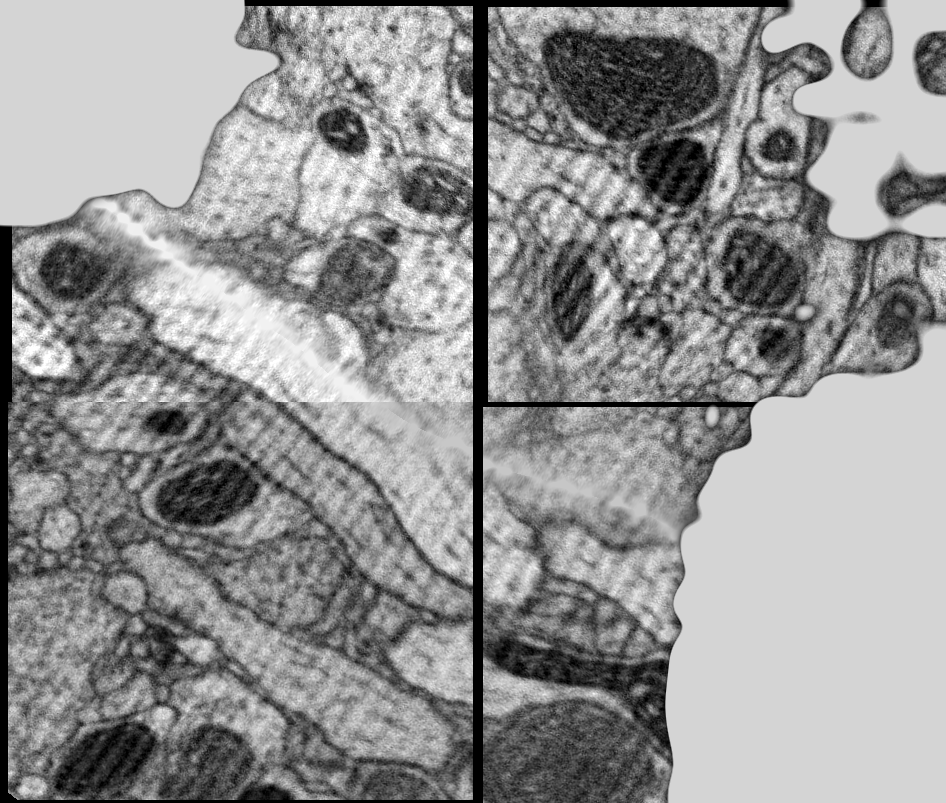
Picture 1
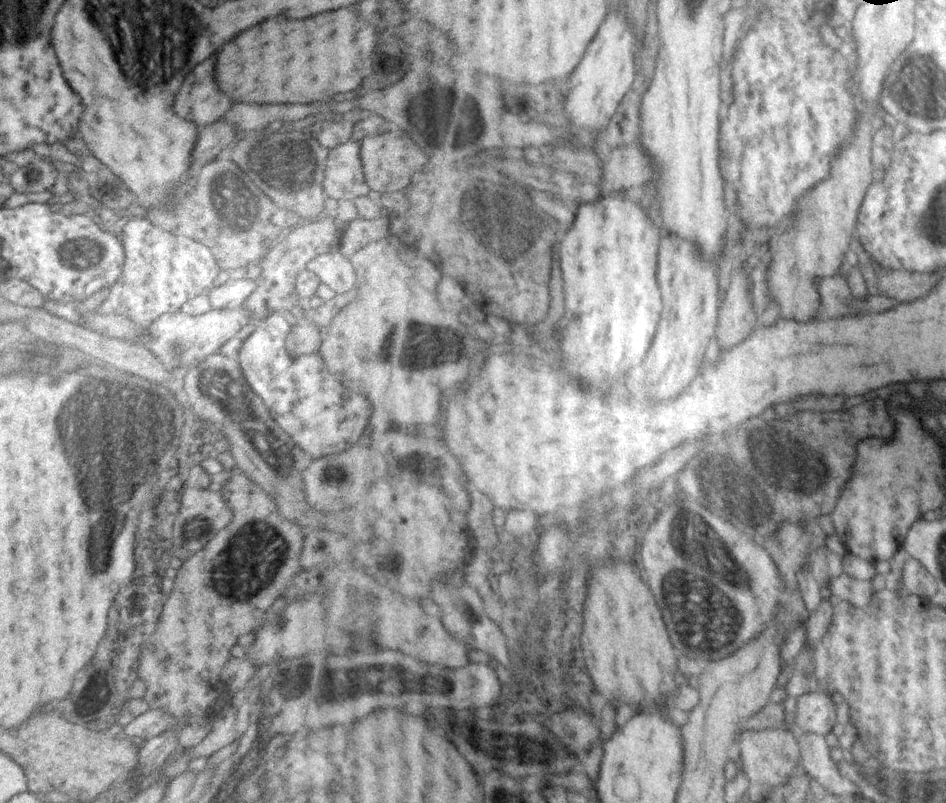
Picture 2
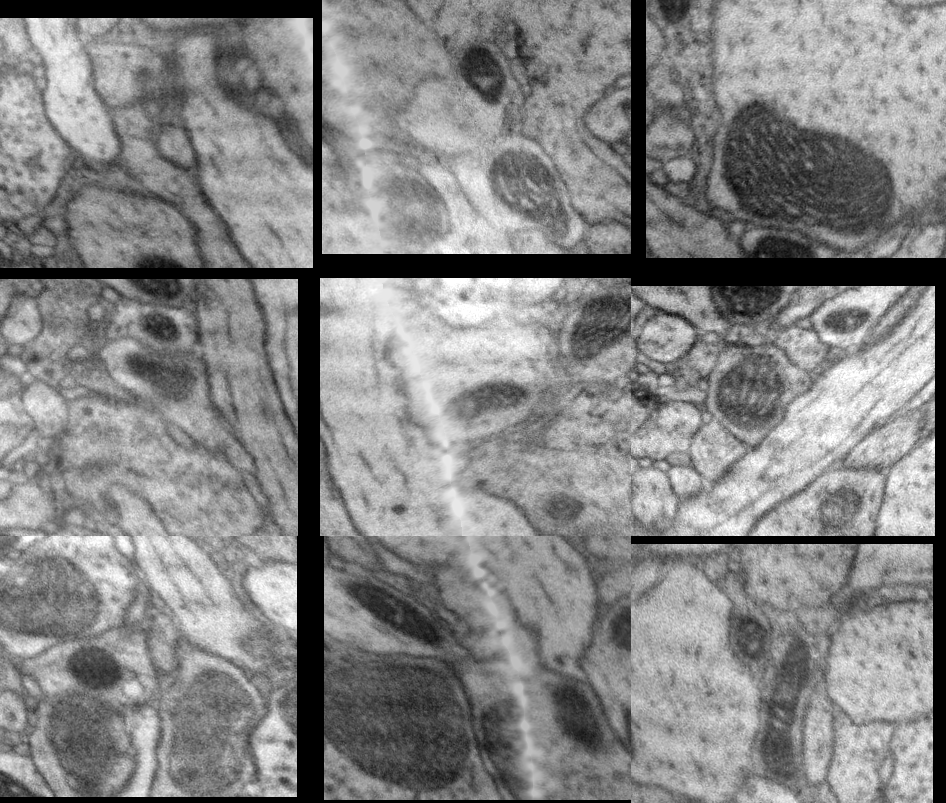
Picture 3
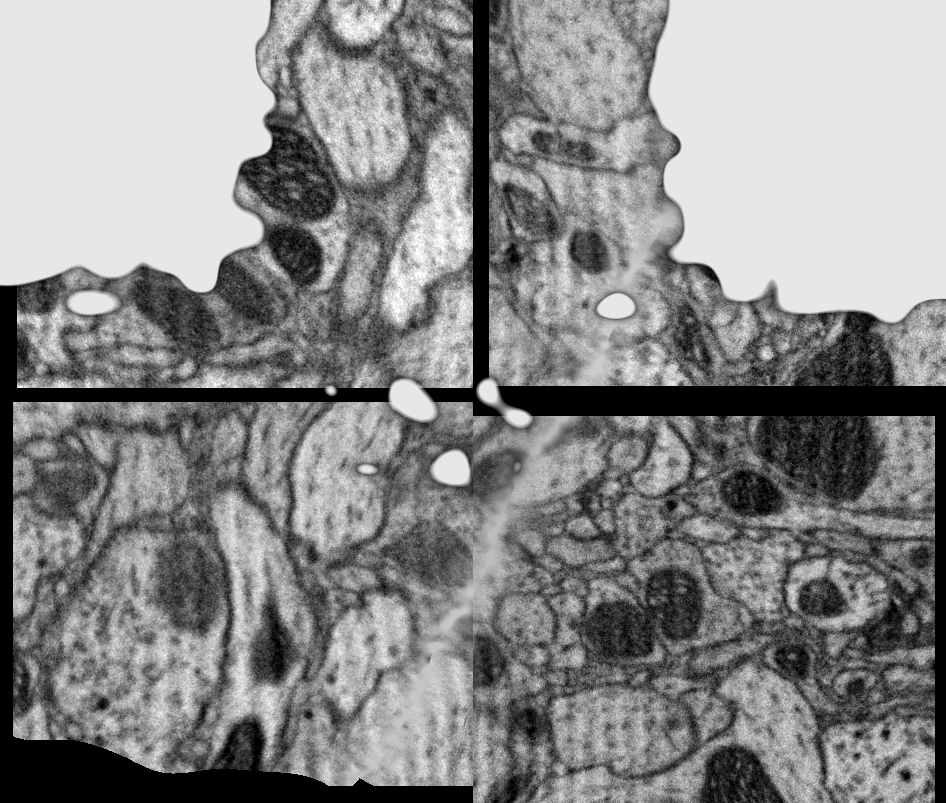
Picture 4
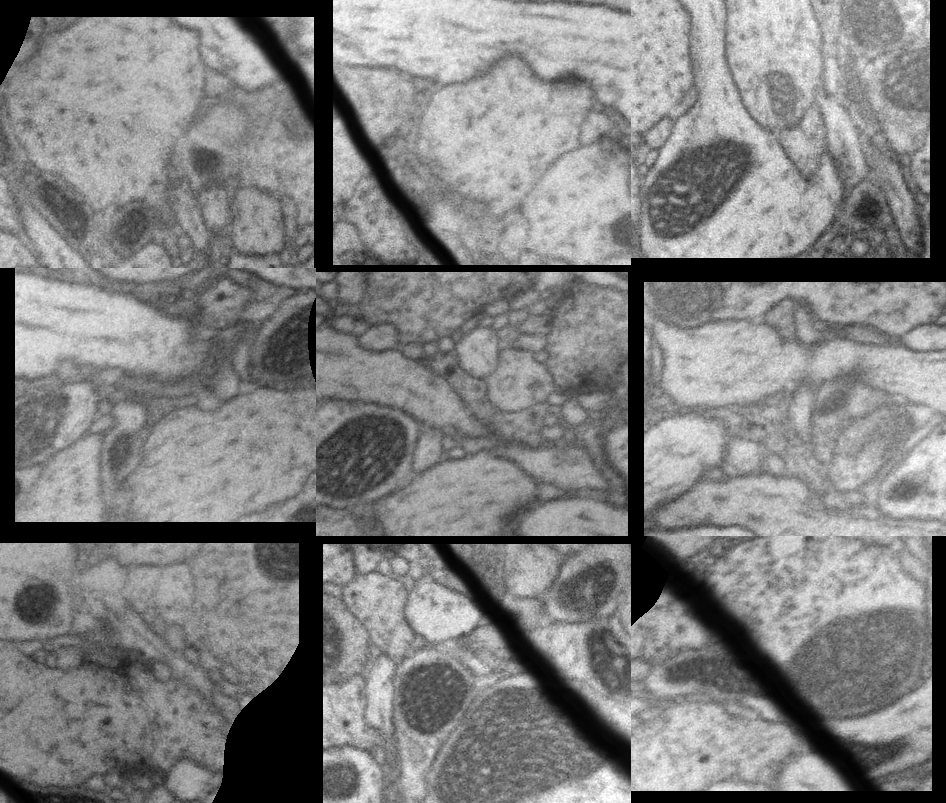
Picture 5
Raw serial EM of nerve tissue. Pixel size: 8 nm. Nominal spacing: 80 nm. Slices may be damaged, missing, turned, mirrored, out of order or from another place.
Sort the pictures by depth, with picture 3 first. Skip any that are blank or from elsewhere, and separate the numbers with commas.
3, 1, 5, 4, 2

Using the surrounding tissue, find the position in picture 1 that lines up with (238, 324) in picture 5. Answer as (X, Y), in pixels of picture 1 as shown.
(131, 311)

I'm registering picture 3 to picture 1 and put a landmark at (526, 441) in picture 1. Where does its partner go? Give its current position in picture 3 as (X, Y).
(508, 445)

